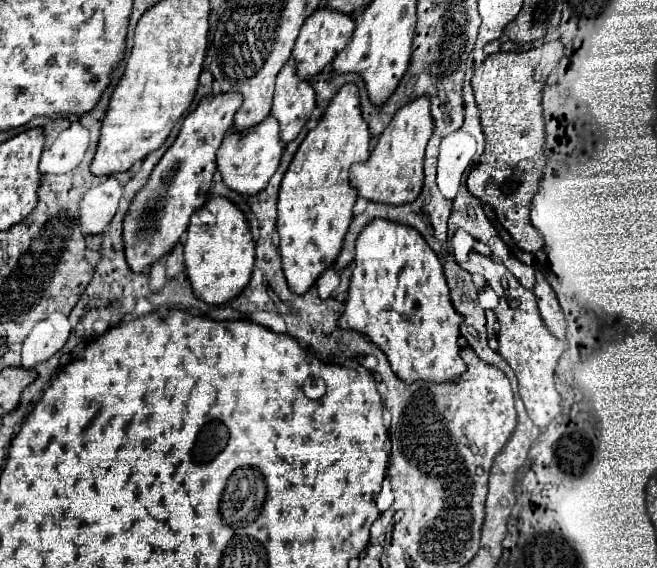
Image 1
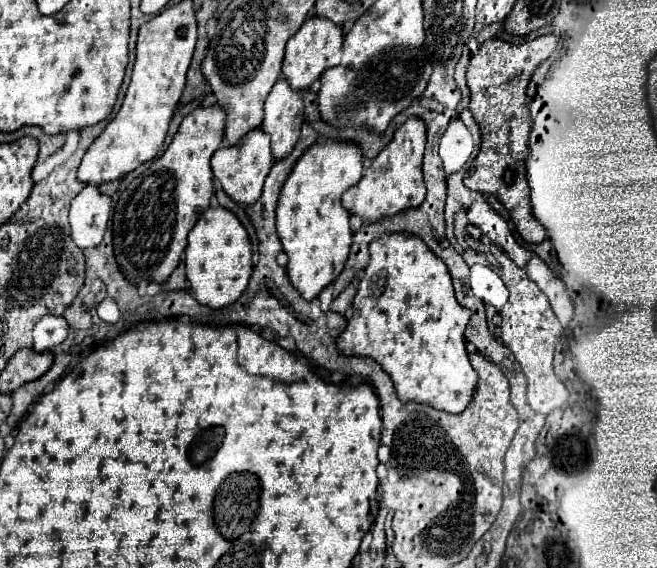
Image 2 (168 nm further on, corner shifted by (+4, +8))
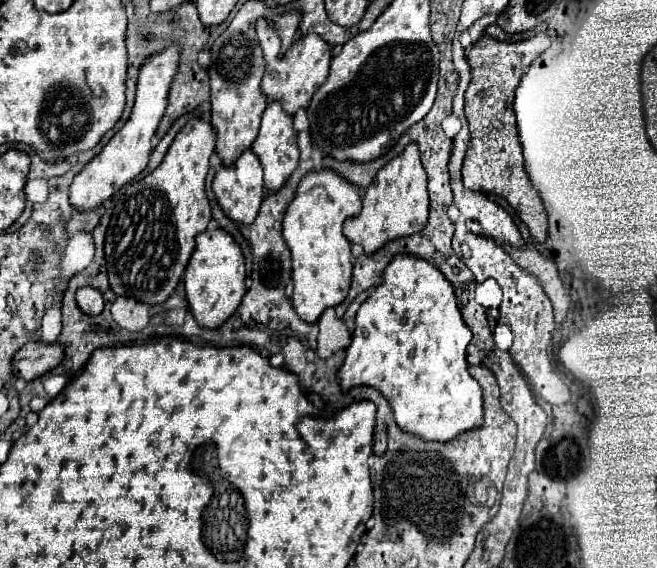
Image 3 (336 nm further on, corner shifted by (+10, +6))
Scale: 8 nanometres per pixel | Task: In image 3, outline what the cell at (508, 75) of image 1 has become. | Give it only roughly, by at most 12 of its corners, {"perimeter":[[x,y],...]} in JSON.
{"perimeter":[[482,35],[468,53],[464,187],[504,197],[536,243],[542,199],[524,169],[514,91],[548,47]]}

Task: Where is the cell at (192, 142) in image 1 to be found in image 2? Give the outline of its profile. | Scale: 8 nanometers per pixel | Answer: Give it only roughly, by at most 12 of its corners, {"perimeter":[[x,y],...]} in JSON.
{"perimeter":[[198,105],[116,203],[114,255],[164,283],[214,193],[226,111]]}

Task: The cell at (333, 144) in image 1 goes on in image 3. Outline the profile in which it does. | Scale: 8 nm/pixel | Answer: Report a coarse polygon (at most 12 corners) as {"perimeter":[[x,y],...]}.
{"perimeter":[[312,171],[284,217],[292,305],[316,323],[346,299],[342,227],[362,201],[338,173]]}

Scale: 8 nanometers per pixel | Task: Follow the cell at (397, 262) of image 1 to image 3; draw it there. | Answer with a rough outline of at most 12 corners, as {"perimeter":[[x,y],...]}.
{"perimeter":[[394,257],[356,315],[338,381],[402,431],[478,429],[472,331],[450,281]]}

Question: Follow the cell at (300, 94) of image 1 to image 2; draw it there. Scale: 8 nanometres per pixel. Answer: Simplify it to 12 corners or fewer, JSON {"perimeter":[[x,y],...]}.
{"perimeter":[[286,79],[272,87],[262,129],[274,159],[300,137],[304,101]]}

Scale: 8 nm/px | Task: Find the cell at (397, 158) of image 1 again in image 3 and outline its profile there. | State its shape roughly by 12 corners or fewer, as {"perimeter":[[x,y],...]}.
{"perimeter":[[418,147],[378,171],[344,237],[374,255],[428,223]]}

